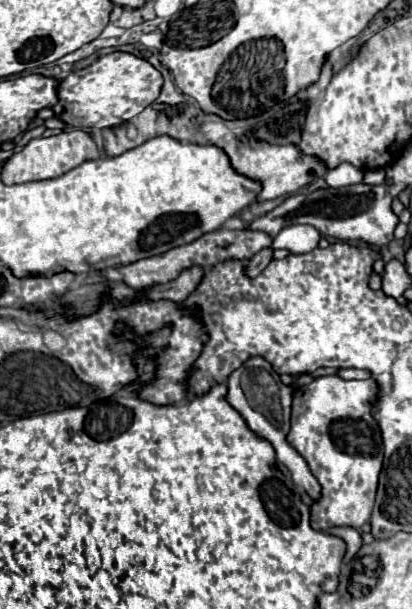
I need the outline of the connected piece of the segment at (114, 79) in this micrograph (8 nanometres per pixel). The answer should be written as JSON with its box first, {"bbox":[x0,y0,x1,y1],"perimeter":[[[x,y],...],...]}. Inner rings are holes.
{"bbox":[52,52,162,128],"perimeter":[[[112,52],[98,58],[92,66],[60,80],[58,104],[52,110],[72,128],[114,128],[150,106],[160,96],[160,88],[162,74],[148,60],[136,58],[128,52]]]}

